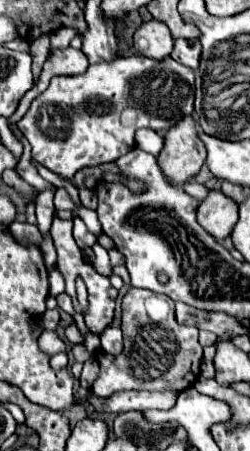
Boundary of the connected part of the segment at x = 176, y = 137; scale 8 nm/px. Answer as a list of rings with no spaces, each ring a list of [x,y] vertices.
[[[183,118],[165,134],[163,150],[157,156],[157,164],[171,186],[183,186],[197,176],[205,162],[205,146],[197,136],[195,120]]]

